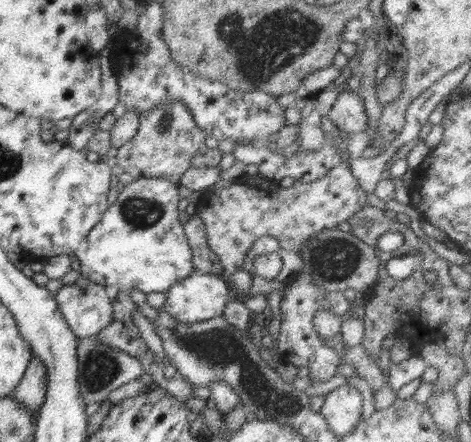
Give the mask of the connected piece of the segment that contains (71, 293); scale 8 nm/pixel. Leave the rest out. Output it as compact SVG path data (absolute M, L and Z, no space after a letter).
M79 276L71 285L63 284L54 300L57 302L58 310L65 318L67 326L79 339L95 336L107 325L113 323L112 299L107 296L104 285L93 283L86 277Z

